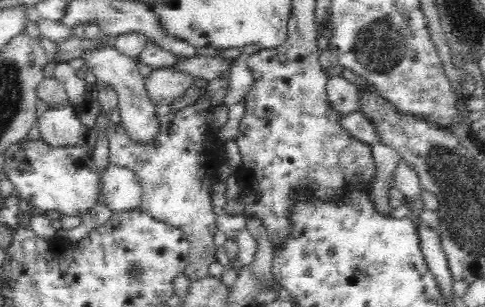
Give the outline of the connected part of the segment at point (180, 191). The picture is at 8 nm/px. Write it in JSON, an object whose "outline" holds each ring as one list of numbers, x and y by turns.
{"outline":[[197,101,195,105,188,105,181,111,172,111,174,112,172,116,160,118,159,137,153,144,147,144,145,148,131,143,121,125,115,127,110,123,107,127,109,161,126,167,136,175,142,189,140,210,147,212,157,221,176,227,187,238,189,251,184,274,191,281,205,277,208,274,209,265,216,262,213,235,218,231,216,217,212,210,215,170,211,173,201,173,201,167,205,163,195,163,199,159,199,149,195,147,213,147,213,139,209,133,205,135,203,131,203,139,201,139,199,107,201,105]]}

